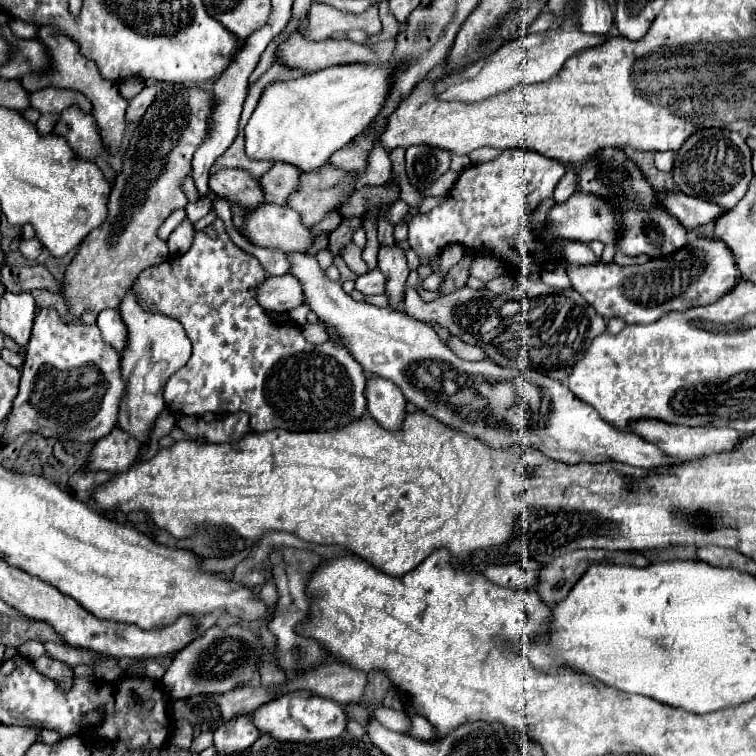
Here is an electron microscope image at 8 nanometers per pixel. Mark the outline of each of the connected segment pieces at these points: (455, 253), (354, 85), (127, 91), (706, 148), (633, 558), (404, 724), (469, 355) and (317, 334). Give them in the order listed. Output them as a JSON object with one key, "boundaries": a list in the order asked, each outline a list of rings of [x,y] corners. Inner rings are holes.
{"boundaries":[[[[452,244],[452,246],[448,246],[448,248],[444,248],[444,252],[442,252],[442,256],[440,256],[440,264],[438,264],[438,272],[440,272],[440,276],[442,276],[442,280],[446,278],[446,274],[448,274],[448,270],[458,262],[458,258],[462,258],[464,256],[464,248],[460,246],[460,244]]],[[[386,60],[382,64],[340,64],[312,74],[304,74],[296,80],[270,84],[264,90],[252,118],[246,124],[246,154],[258,160],[290,162],[298,166],[302,172],[322,168],[336,150],[344,148],[350,140],[362,134],[378,116],[380,108],[384,108],[384,102],[390,94],[396,70],[398,66],[394,60]]],[[[132,76],[132,78],[126,78],[124,82],[118,84],[118,90],[120,94],[126,98],[126,100],[132,100],[140,90],[144,88],[144,80],[140,76]]],[[[710,128],[698,130],[692,134],[684,146],[676,152],[676,164],[672,170],[676,186],[690,196],[698,196],[708,202],[716,202],[720,208],[730,210],[744,198],[744,192],[752,180],[752,166],[750,166],[750,148],[746,140],[732,130]]],[[[618,552],[616,564],[630,564],[630,566],[646,566],[650,560],[640,552]]],[[[376,708],[374,716],[380,724],[384,724],[388,730],[394,732],[406,732],[410,728],[410,720],[406,712],[396,712],[392,708]]],[[[448,336],[446,344],[452,348],[452,352],[456,352],[456,356],[460,356],[462,360],[484,360],[486,354],[482,348],[478,346],[472,346],[472,344],[466,344],[464,340],[460,340],[458,336]]],[[[316,322],[316,324],[304,324],[302,332],[304,332],[304,338],[308,342],[314,342],[314,344],[322,344],[322,342],[326,342],[330,338],[328,332],[326,332],[326,328],[320,322]]]]}

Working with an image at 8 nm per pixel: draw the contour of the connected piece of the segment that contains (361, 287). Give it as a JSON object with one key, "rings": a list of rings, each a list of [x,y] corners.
{"rings":[[[380,270],[366,272],[366,274],[358,276],[358,280],[356,280],[356,290],[362,294],[382,294],[384,286],[386,286],[386,280]]]}

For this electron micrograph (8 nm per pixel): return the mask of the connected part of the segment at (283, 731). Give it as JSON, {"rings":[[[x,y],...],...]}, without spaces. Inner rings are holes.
{"rings":[[[306,690],[290,692],[264,704],[252,714],[252,718],[262,734],[270,734],[276,740],[292,740],[292,742],[320,742],[320,740],[338,738],[346,730],[346,722],[348,722],[338,702],[314,696],[312,692]]]}

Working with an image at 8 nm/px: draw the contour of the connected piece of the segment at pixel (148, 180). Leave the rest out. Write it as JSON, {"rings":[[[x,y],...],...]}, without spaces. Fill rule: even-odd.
{"rings":[[[176,86],[176,88],[166,88],[162,94],[158,94],[156,102],[140,118],[140,126],[136,128],[136,132],[132,132],[130,144],[122,158],[122,172],[118,174],[110,194],[108,218],[100,228],[90,232],[90,236],[80,244],[78,254],[72,258],[70,266],[66,268],[62,296],[70,316],[80,318],[88,310],[98,314],[104,308],[116,308],[130,290],[130,286],[134,284],[136,276],[144,268],[160,264],[164,258],[168,258],[166,242],[160,240],[156,232],[172,210],[186,206],[186,196],[182,194],[180,184],[190,174],[192,156],[208,134],[210,112],[212,112],[212,96],[206,90],[200,90],[198,86],[192,88]]]}

